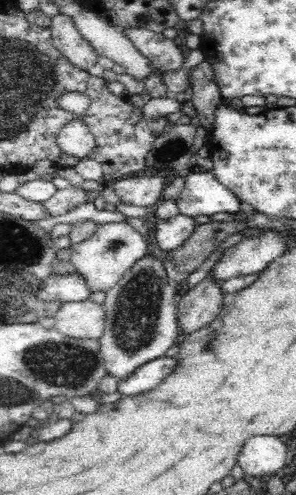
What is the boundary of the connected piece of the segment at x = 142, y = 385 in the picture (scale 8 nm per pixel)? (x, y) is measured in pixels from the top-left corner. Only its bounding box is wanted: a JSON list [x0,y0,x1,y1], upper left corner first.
[117,357,178,396]

